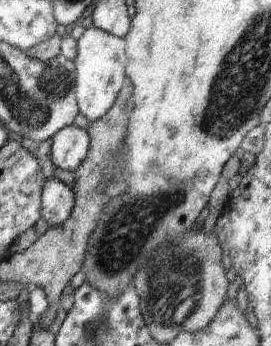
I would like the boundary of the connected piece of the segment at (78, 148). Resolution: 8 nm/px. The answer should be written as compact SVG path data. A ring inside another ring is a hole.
M70 125L60 129L50 139L50 156L54 167L75 171L87 157L90 137L86 128Z

